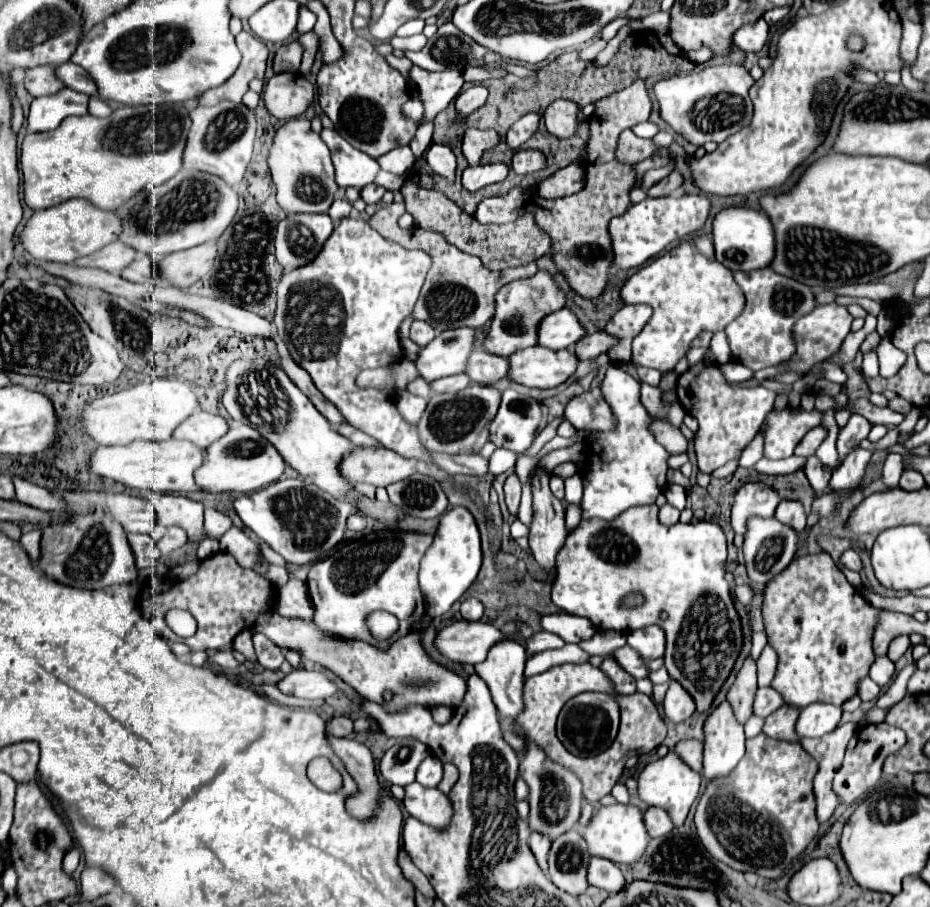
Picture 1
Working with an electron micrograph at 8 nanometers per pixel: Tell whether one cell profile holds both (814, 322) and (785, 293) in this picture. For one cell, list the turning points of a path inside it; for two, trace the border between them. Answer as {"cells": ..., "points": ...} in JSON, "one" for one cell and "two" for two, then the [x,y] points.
{"cells":"two","points":[[780,365],[795,354],[794,324],[802,316],[812,312],[817,306]]}

